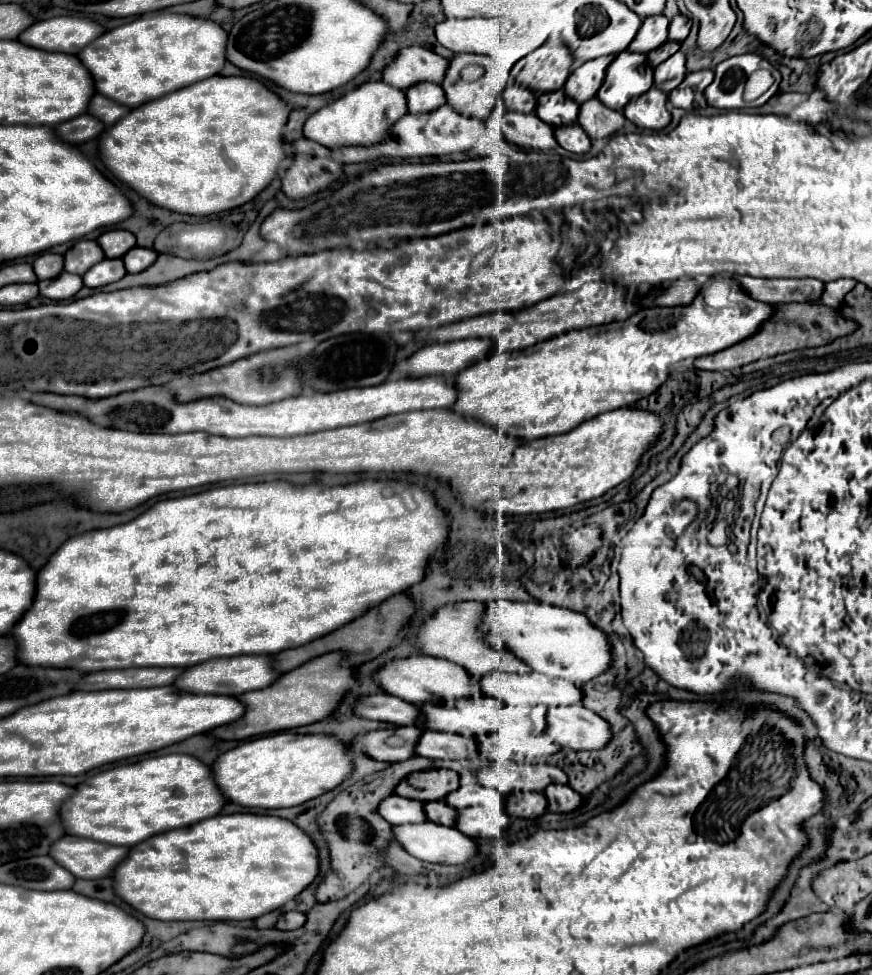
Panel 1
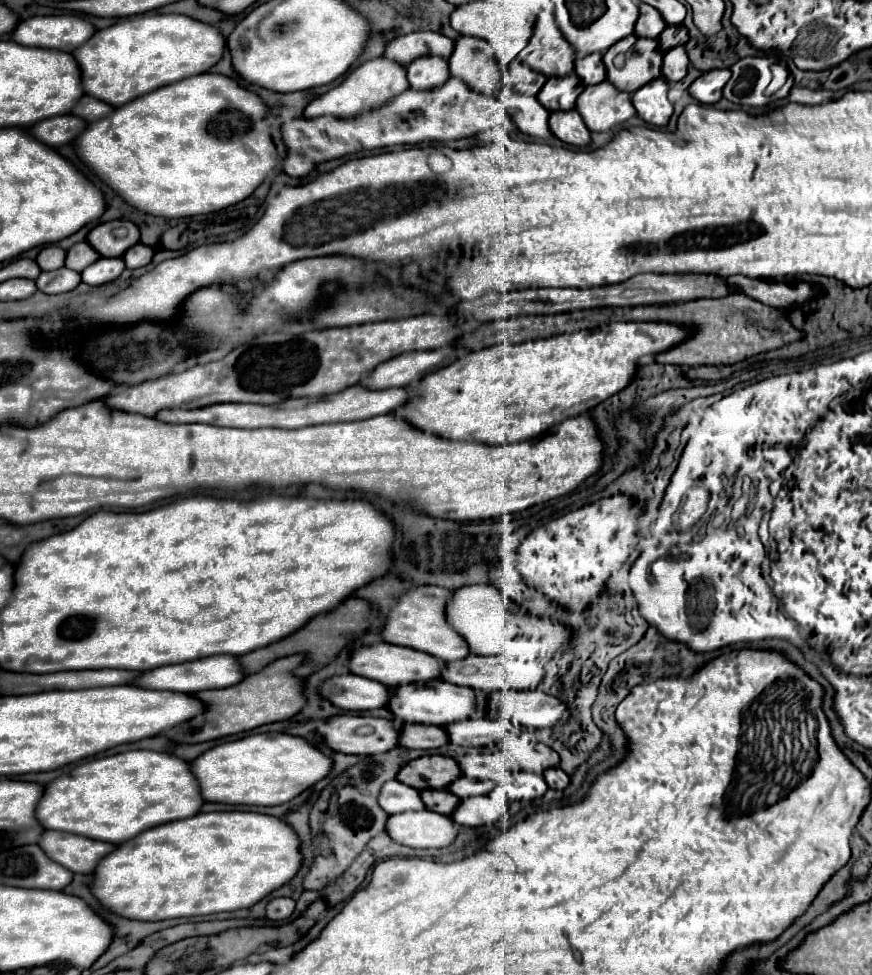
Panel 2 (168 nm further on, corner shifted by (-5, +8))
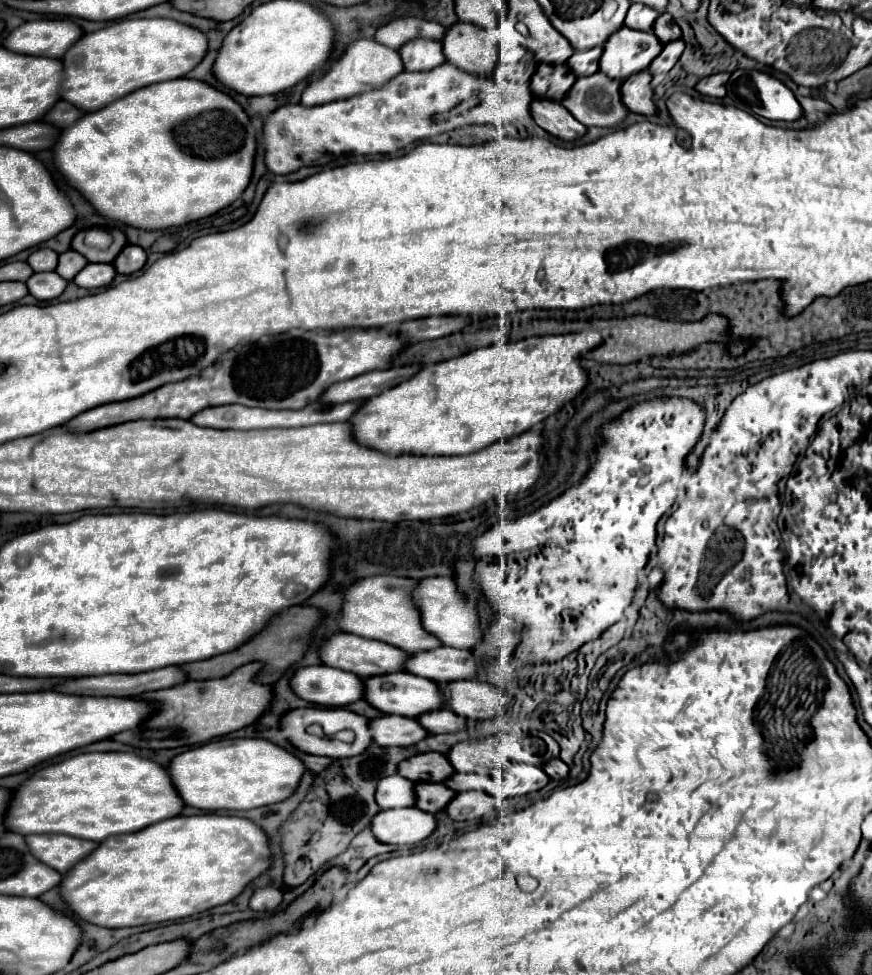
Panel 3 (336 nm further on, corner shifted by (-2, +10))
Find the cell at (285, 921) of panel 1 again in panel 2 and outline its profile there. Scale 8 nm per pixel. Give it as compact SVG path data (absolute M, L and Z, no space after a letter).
M288 897L272 899L266 907L266 917L272 921L282 921L282 919L288 919L294 913L294 909L296 909L294 899L288 899Z

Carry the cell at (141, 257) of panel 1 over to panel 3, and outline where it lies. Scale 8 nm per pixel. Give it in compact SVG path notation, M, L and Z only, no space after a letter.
M125 245L123 251L117 255L117 259L113 261L113 267L121 275L131 275L131 273L139 271L145 265L145 261L147 261L145 249L137 247L137 245Z

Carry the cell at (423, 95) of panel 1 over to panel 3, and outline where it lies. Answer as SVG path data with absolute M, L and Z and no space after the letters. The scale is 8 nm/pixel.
M413 39L399 49L399 55L405 71L427 71L445 61L441 43L435 43L433 39Z

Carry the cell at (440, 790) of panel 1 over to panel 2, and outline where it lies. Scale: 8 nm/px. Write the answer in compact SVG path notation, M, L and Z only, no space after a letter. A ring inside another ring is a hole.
M424 755L402 767L396 779L404 785L422 791L422 789L446 789L460 775L462 769L452 757ZM414 779L424 779L424 781L414 781Z

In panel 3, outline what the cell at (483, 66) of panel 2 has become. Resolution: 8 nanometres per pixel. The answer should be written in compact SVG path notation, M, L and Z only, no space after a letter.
M459 21L447 27L441 43L445 59L467 73L491 75L497 65L497 45L485 29L473 23Z

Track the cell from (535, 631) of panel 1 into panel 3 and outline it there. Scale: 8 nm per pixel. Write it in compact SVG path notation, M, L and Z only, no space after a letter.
M451 577L443 579L419 579L415 583L415 603L419 603L419 613L427 633L435 635L447 647L473 647L479 643L479 615L477 609L463 599Z

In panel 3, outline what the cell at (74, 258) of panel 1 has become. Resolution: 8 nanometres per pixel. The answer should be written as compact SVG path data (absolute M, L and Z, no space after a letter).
M65 251L59 255L59 265L55 269L55 273L59 273L59 277L73 281L73 277L87 265L87 259L83 255L79 255L77 251Z

